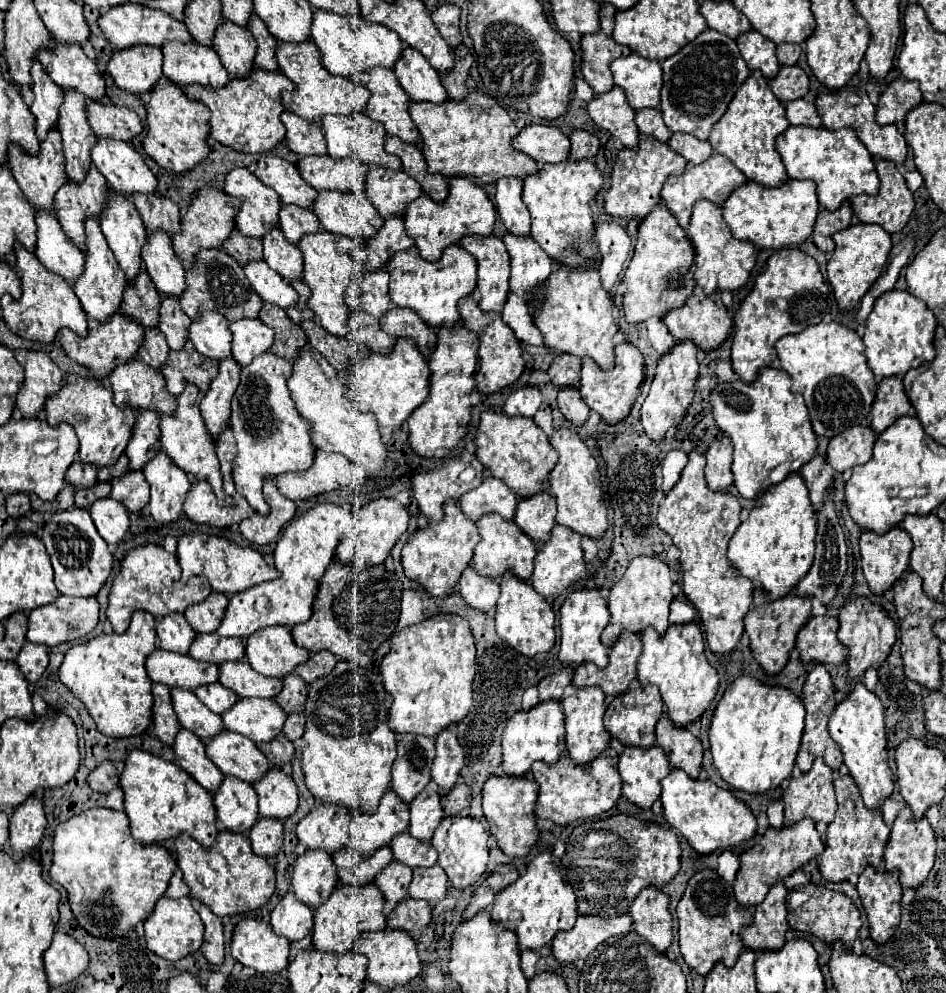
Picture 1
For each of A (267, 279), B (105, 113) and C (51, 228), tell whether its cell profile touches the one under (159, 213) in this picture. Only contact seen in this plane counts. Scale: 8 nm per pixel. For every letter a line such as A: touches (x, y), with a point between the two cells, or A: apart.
A: apart
B: apart
C: apart

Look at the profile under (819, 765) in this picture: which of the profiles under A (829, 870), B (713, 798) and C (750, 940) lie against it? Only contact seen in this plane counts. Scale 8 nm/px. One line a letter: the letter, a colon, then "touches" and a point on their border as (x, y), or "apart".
A: touches (836, 799)
B: apart
C: apart

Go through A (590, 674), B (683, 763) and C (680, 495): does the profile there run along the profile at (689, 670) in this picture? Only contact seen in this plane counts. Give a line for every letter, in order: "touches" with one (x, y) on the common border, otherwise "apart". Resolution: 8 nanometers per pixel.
A: touches (638, 657)
B: touches (673, 720)
C: touches (702, 630)

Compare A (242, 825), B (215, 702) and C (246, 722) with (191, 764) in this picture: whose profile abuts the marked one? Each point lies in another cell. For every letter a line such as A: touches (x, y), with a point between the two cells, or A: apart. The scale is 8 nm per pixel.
A: touches (219, 783)
B: apart
C: apart

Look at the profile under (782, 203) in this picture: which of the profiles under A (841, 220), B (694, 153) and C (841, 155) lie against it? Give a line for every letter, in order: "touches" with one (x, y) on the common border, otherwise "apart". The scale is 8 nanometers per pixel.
A: touches (814, 223)
B: apart
C: touches (815, 188)

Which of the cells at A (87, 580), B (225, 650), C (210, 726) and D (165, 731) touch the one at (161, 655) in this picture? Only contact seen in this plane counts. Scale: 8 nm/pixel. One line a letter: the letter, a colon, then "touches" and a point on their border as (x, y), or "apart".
A: apart
B: touches (202, 660)
C: touches (182, 687)
D: touches (161, 683)

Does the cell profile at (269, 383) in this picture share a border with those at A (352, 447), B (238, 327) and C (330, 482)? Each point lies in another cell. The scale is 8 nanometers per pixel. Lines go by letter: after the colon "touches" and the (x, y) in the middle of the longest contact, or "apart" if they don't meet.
A: touches (297, 409)
B: touches (254, 357)
C: touches (298, 471)

